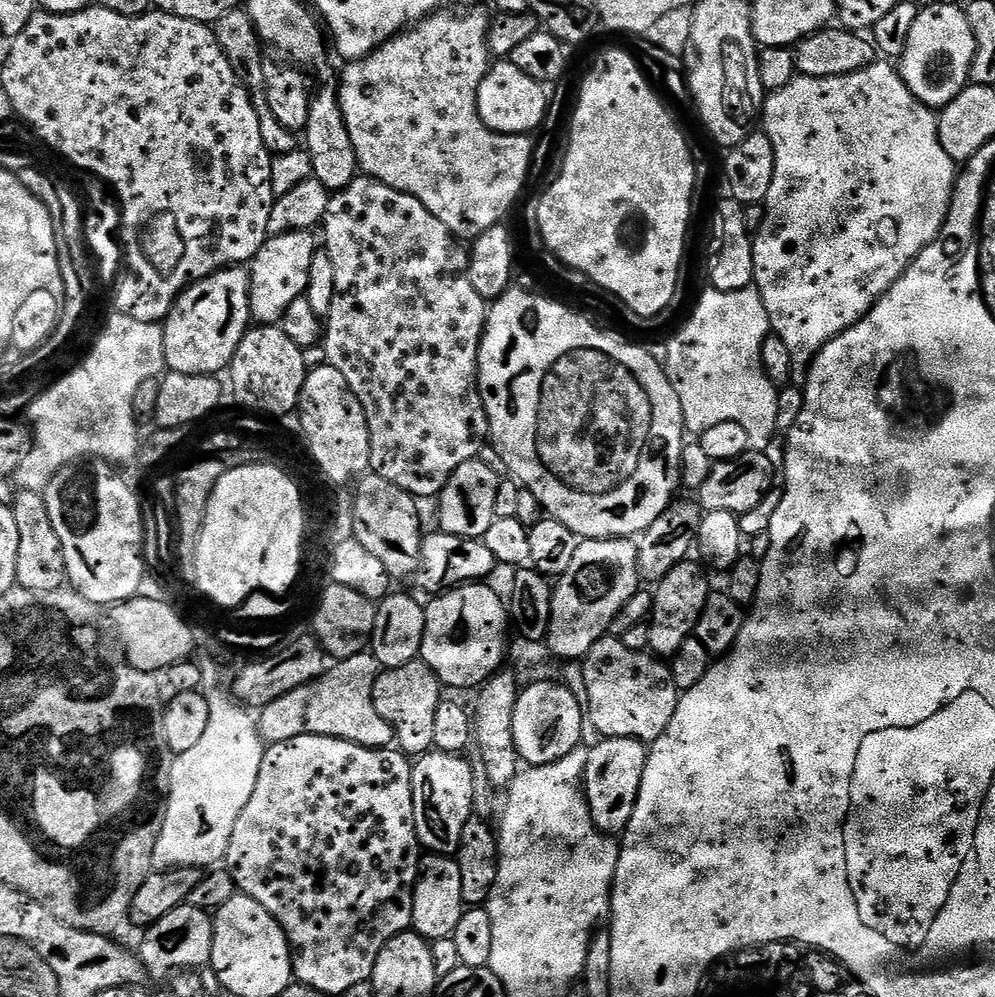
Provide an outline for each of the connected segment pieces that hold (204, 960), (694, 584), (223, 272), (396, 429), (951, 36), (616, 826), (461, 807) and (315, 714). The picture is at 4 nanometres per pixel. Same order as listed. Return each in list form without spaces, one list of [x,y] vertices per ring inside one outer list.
[[[193,904],[178,905],[170,914],[163,916],[157,924],[143,933],[138,947],[138,955],[149,977],[167,981],[173,974],[184,969],[200,970],[212,959],[214,930],[213,917],[205,909],[195,908]]]
[[[685,562],[674,566],[674,570],[670,570],[670,574],[659,580],[652,592],[652,610],[646,623],[649,628],[648,648],[657,657],[675,656],[682,642],[689,640],[695,633],[696,623],[702,614],[702,606],[708,597],[710,585],[704,577],[705,569],[699,563],[692,563]]]
[[[229,266],[210,274],[206,278],[196,280],[188,285],[177,296],[174,306],[168,312],[168,317],[162,322],[164,330],[164,362],[173,372],[182,374],[202,374],[211,376],[220,374],[227,369],[234,358],[234,350],[238,350],[238,342],[251,325],[249,310],[249,274],[245,267]]]
[[[363,174],[357,175],[341,192],[331,193],[322,221],[323,228],[322,248],[334,264],[334,298],[324,320],[322,345],[326,350],[328,364],[334,366],[334,370],[338,370],[342,378],[346,378],[346,386],[354,394],[354,398],[362,402],[362,410],[366,414],[370,430],[371,471],[386,478],[388,482],[392,482],[412,497],[439,497],[446,482],[450,482],[454,470],[458,470],[462,462],[477,459],[480,448],[486,444],[490,436],[484,399],[480,396],[480,385],[476,383],[478,350],[484,337],[484,327],[488,324],[490,304],[482,298],[482,294],[478,294],[478,290],[474,290],[468,277],[469,249],[453,236],[450,230],[446,230],[446,226],[442,226],[442,222],[438,222],[438,218],[434,218],[434,214],[430,214],[430,210],[426,210],[426,206],[422,205],[418,198],[394,190]]]
[[[932,4],[929,8],[921,7],[914,26],[910,26],[910,38],[906,38],[904,52],[898,57],[898,71],[918,102],[939,110],[968,87],[968,71],[975,49],[974,34],[961,5]]]
[[[604,738],[599,742],[601,744],[587,749],[588,761],[582,781],[584,799],[601,832],[620,834],[634,814],[634,802],[638,802],[638,786],[642,782],[648,748],[645,741],[634,738]]]
[[[429,750],[415,757],[412,765],[412,801],[414,802],[414,830],[420,840],[421,849],[432,854],[452,856],[460,851],[462,830],[468,820],[473,819],[472,803],[478,800],[476,786],[478,777],[472,773],[470,765],[464,761],[463,755],[455,752]]]
[[[371,651],[336,660],[323,676],[282,694],[274,702],[259,709],[256,728],[265,745],[286,742],[299,736],[329,736],[357,744],[363,748],[387,748],[393,743],[392,727],[374,710],[372,687],[378,665]]]

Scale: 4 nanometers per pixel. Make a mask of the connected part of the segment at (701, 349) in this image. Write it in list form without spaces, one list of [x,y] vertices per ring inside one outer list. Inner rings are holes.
[[[755,286],[734,290],[733,292],[720,292],[717,288],[709,287],[707,291],[701,294],[700,301],[692,308],[692,313],[689,316],[687,313],[686,319],[679,325],[678,331],[680,333],[669,342],[668,353],[662,356],[662,367],[668,374],[668,380],[674,386],[674,394],[678,394],[678,402],[682,402],[684,426],[689,433],[699,434],[705,432],[710,430],[710,426],[718,426],[718,422],[738,422],[738,426],[742,426],[742,430],[746,430],[748,439],[753,445],[764,446],[764,443],[771,438],[772,432],[774,433],[776,415],[778,414],[778,388],[777,385],[772,383],[770,377],[765,374],[762,358],[760,357],[762,342],[770,334],[766,306],[762,306],[762,298]]]

